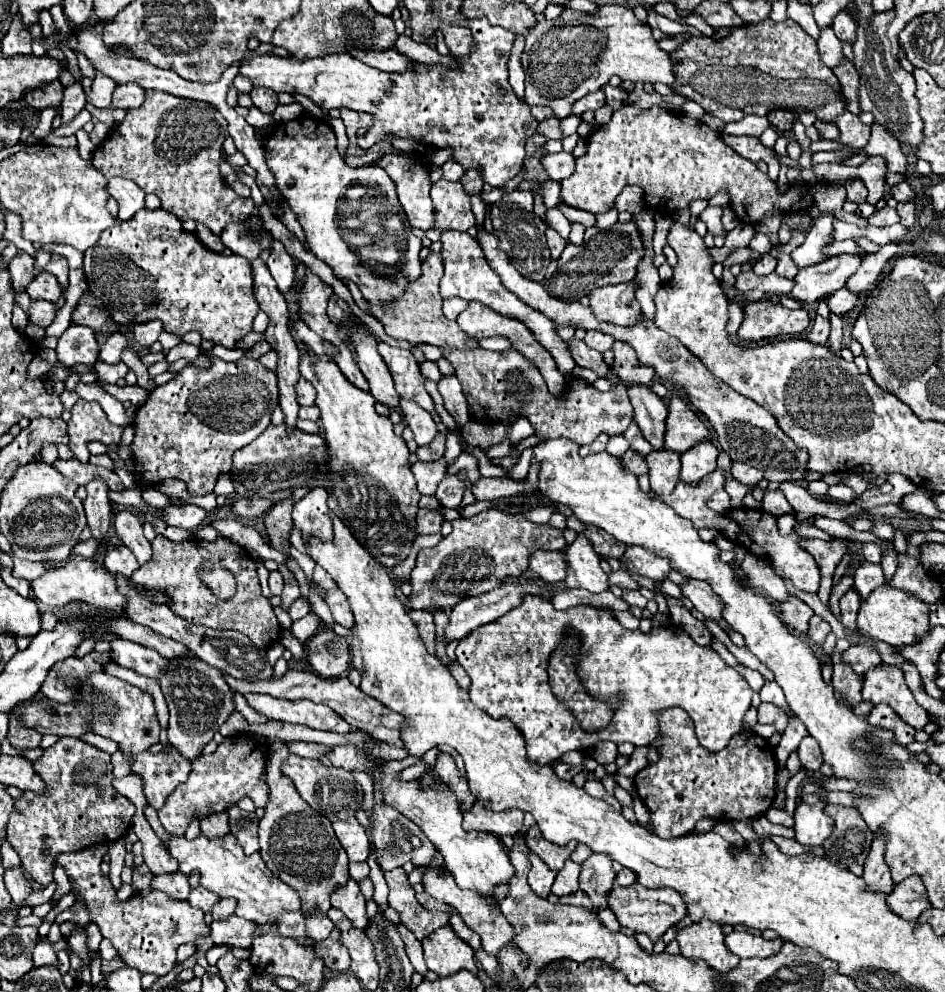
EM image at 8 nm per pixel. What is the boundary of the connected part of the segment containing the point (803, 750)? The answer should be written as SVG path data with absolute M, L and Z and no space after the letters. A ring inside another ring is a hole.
M806 736L800 746L798 746L798 756L804 768L808 770L818 770L822 764L822 750L818 746L818 742L814 742L812 736Z

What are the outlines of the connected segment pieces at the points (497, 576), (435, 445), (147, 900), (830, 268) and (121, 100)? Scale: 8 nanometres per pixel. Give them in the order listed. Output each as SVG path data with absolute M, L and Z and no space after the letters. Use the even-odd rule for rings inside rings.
M492 508L472 518L454 520L454 530L434 548L418 552L416 566L410 574L412 594L410 608L452 608L462 598L478 596L502 586L508 578L520 578L528 566L528 556L536 550L562 550L566 540L562 530L548 524L534 524L522 516Z
M438 434L438 438L434 438L432 444L428 444L428 446L424 446L424 448L418 448L418 450L416 450L418 460L422 460L422 462L440 460L442 454L444 454L444 444L446 444L446 436Z
M96 844L78 852L60 854L56 862L66 868L66 874L70 878L74 878L74 892L86 900L90 920L98 924L102 936L112 942L122 961L142 972L164 976L174 968L176 948L180 944L196 944L200 938L210 936L210 926L204 922L204 912L190 906L186 900L178 902L166 898L164 894L158 894L156 890L146 896L136 895L120 902L110 880L100 874L100 862L106 852L108 846Z
M838 254L824 262L800 268L794 278L794 288L790 296L802 306L820 302L826 294L836 292L846 284L846 280L858 270L858 254Z
M126 84L114 90L114 98L112 98L114 108L130 110L130 108L138 108L142 102L144 102L144 90L138 84Z

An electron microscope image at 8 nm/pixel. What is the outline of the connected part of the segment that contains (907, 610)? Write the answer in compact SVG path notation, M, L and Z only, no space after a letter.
M880 586L874 590L860 606L858 618L856 618L858 632L874 638L888 642L890 646L906 646L906 644L916 644L922 640L924 634L928 634L928 606L914 598L912 594L906 594L896 588Z

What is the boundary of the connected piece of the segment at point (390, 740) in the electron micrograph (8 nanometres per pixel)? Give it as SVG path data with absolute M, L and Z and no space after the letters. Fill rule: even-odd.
M288 670L284 676L280 678L268 678L268 680L262 680L262 682L246 682L246 680L238 680L238 678L232 678L230 674L224 674L224 680L228 682L228 686L234 690L234 692L242 692L242 694L248 694L248 692L260 692L260 694L270 694L274 698L284 698L284 700L300 700L300 698L308 698L312 702L322 702L326 706L330 706L334 712L342 714L342 718L352 724L354 728L360 728L360 730L366 730L370 736L386 742L386 744L394 744L394 746L404 746L404 740L400 738L400 732L402 728L406 728L406 718L402 718L402 714L396 714L392 710L388 710L382 702L374 700L372 696L364 694L358 686L354 686L346 676L344 678L336 678L336 680L326 680L326 678L320 678L318 674L312 674L312 672L300 672L300 670Z

